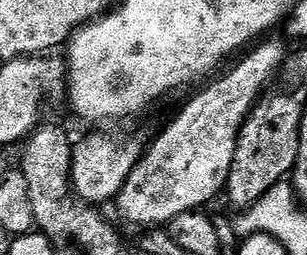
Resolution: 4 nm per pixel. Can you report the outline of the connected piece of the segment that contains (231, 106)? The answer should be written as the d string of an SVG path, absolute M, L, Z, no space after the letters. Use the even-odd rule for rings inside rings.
M267 38L256 43L242 57L244 60L240 64L232 63L222 75L212 79L206 85L208 88L204 92L197 93L176 114L175 121L152 144L146 145L143 157L137 162L137 166L133 166L125 186L117 197L119 212L129 223L136 224L137 227L143 228L142 230L170 225L173 218L186 212L202 209L207 206L203 204L209 203L218 192L220 195L226 189L229 170L233 166L235 143L239 137L241 126L247 121L247 115L255 109L255 103L258 102L260 96L267 91L269 85L279 75L283 61L289 55L289 48L286 48L281 41L271 39L275 38Z

